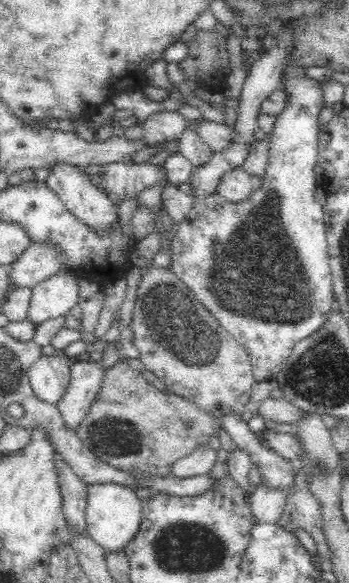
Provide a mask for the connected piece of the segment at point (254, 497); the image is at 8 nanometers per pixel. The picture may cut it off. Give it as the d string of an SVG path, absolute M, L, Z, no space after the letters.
M263 484L249 491L247 501L253 526L278 524L287 496L281 490L270 490Z

